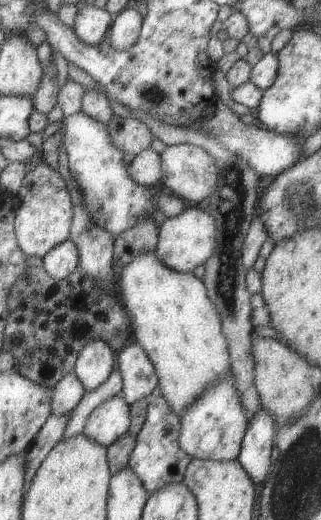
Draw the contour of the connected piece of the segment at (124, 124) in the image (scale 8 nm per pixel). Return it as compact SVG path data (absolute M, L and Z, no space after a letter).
M114 115L107 126L112 142L124 154L140 154L142 150L150 148L156 139L148 125L137 118L120 118Z

